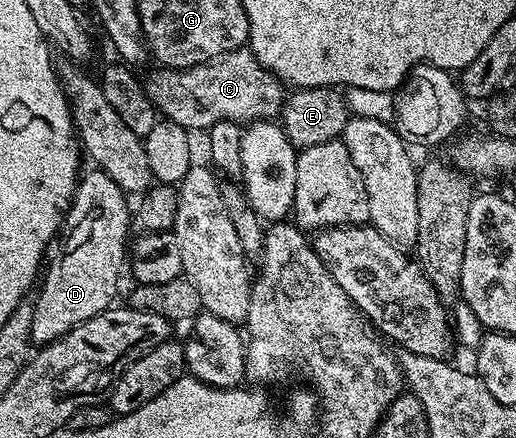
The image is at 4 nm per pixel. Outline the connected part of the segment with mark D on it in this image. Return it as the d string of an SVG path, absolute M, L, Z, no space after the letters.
M97 169L91 172L91 175L83 174L74 188L74 197L70 201L72 218L69 220L67 247L50 268L45 268L42 288L41 283L37 288L38 299L33 300L31 344L55 343L61 335L66 335L76 325L96 317L115 302L118 274L124 271L128 259L132 207L126 204L127 192L122 191L120 185L112 181L112 177Z

